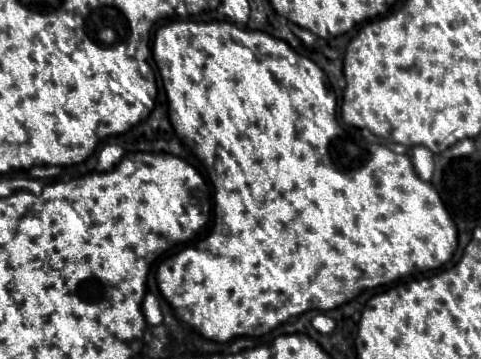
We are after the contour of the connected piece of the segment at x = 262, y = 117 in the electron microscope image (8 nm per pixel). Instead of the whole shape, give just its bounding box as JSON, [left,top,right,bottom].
[153,21,457,343]

